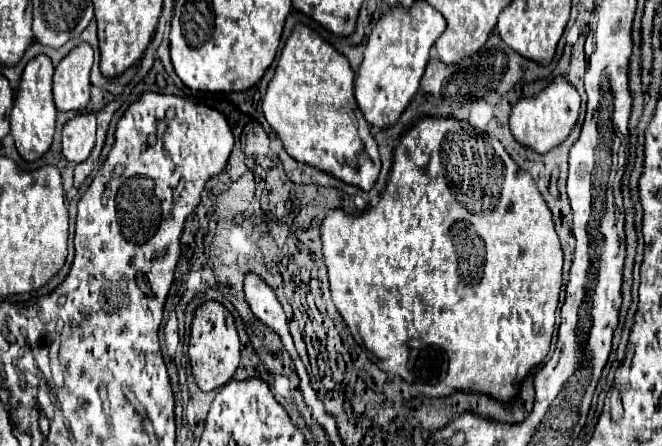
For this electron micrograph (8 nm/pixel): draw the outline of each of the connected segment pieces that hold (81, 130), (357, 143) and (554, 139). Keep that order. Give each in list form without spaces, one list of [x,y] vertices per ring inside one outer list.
[[[83,112],[63,126],[63,156],[69,162],[81,164],[89,158],[95,146],[95,114]]]
[[[297,24],[281,50],[275,76],[267,86],[263,114],[289,156],[367,192],[379,178],[381,160],[369,124],[353,98],[353,80],[355,72],[349,60],[315,30]]]
[[[557,76],[539,96],[523,98],[513,106],[509,126],[515,140],[537,154],[547,154],[571,134],[579,116],[579,102],[579,92],[563,76]]]

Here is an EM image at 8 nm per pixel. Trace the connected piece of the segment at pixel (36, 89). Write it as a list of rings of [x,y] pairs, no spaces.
[[[45,54],[35,56],[25,66],[25,72],[23,72],[23,78],[21,78],[17,96],[15,96],[15,106],[13,106],[13,112],[11,112],[11,134],[15,138],[17,152],[27,162],[33,162],[33,160],[41,158],[53,142],[57,110],[55,110],[53,96],[51,96],[51,78],[53,78],[51,60]]]

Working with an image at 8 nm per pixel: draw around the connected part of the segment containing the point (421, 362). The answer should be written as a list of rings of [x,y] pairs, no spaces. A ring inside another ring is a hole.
[[[423,118],[409,132],[405,132],[395,148],[393,168],[385,192],[379,204],[367,208],[363,214],[347,214],[343,210],[329,210],[321,224],[323,256],[329,270],[329,284],[333,302],[343,316],[347,328],[351,330],[357,344],[365,346],[377,360],[377,366],[403,378],[407,384],[417,386],[423,396],[443,398],[457,390],[487,394],[501,404],[511,404],[521,392],[525,376],[543,362],[549,352],[555,308],[559,302],[561,288],[561,266],[563,254],[561,244],[553,226],[551,210],[547,208],[543,196],[539,194],[533,178],[519,170],[507,150],[497,142],[497,138],[479,132],[469,122],[459,122],[455,118]]]

